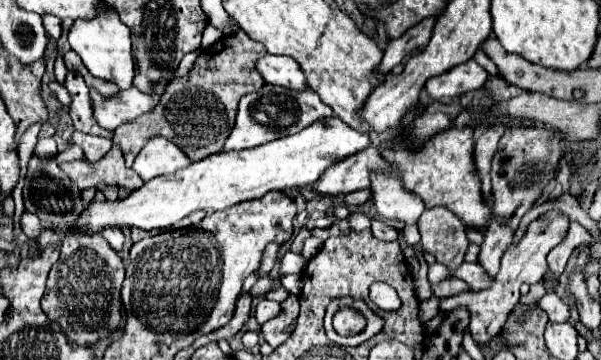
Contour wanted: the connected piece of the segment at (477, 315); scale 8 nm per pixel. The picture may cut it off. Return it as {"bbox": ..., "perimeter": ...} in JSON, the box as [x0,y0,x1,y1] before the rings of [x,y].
{"bbox":[449,210,569,344],"perimeter":[[[551,210],[545,214],[543,220],[535,220],[531,222],[531,226],[527,228],[527,234],[523,236],[523,240],[519,244],[509,246],[509,250],[505,252],[505,256],[501,258],[501,270],[495,276],[495,282],[491,288],[481,290],[481,292],[463,292],[459,296],[451,296],[449,298],[449,308],[459,308],[459,306],[467,306],[469,308],[469,316],[471,316],[471,325],[468,326],[473,340],[477,344],[489,344],[499,330],[503,328],[507,314],[511,312],[511,308],[519,302],[519,288],[523,282],[527,284],[535,284],[543,278],[545,270],[547,270],[547,262],[545,256],[549,254],[549,250],[553,246],[557,246],[569,228],[569,218],[559,212],[559,210]]]}

